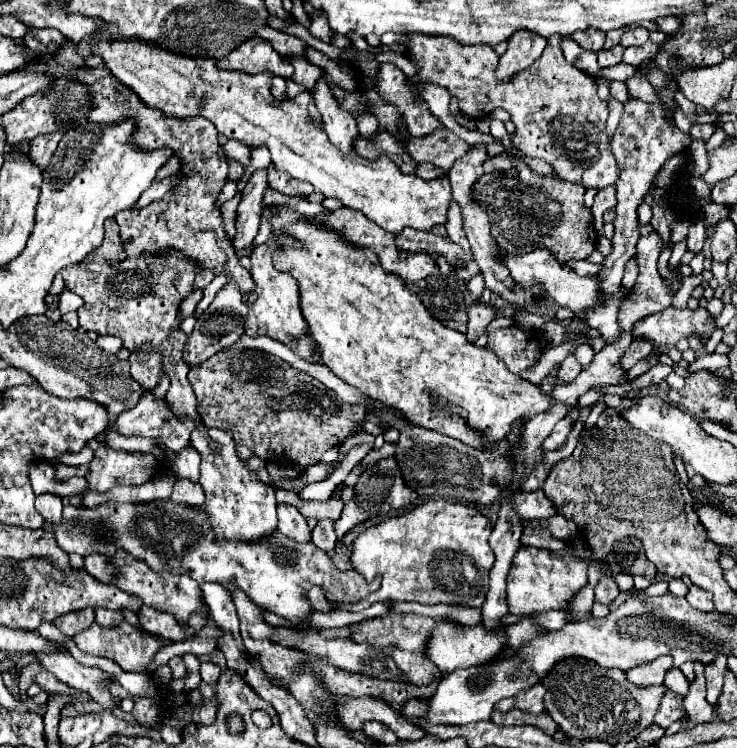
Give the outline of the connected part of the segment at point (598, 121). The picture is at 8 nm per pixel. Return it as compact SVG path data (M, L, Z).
M410 35L410 39L402 39L402 45L406 47L406 57L418 67L414 77L406 77L406 85L418 97L420 85L436 83L446 87L458 99L460 111L472 119L504 107L516 125L516 133L510 139L522 153L548 161L564 181L596 189L614 185L618 169L606 137L608 105L596 95L596 79L568 63L560 47L548 45L540 61L502 83L496 79L500 55L490 45L460 45L450 37L428 35Z

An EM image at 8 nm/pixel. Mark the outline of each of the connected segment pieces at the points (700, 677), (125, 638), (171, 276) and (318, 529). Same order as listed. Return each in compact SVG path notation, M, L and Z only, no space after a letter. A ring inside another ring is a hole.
M702 661L694 663L694 681L690 683L690 693L684 697L684 707L686 713L690 717L690 725L696 723L704 723L704 721L714 721L720 719L720 715L716 713L716 709L706 701L706 679L704 679L704 669L706 665L702 665Z
M92 623L88 629L74 635L74 641L84 653L108 657L108 659L116 661L124 671L134 671L134 673L148 673L148 667L150 667L154 655L162 647L174 643L174 641L168 641L164 637L154 637L150 633L144 633L140 627L128 625L128 623L122 623L122 625L116 625L116 627L100 627L98 623Z
M108 219L102 245L88 253L80 263L62 269L62 277L66 287L84 299L84 309L78 309L80 327L100 335L114 333L128 351L136 351L144 343L156 347L162 353L162 367L170 375L166 401L172 411L178 417L192 419L196 427L204 425L196 411L194 391L186 379L190 367L182 361L186 335L178 329L178 305L192 291L196 277L196 273L184 265L184 257L180 257L180 253L168 253L168 257L138 257L132 261L124 253L116 219Z
M322 519L318 521L318 525L312 529L312 543L322 549L322 551L330 551L336 545L336 531L334 531L334 521L332 519Z

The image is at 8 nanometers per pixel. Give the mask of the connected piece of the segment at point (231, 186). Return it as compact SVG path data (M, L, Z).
M228 180L224 187L222 188L222 191L218 197L218 201L217 201L217 205L219 207L221 207L221 205L232 199L237 193L237 182L236 181L231 181L231 180Z

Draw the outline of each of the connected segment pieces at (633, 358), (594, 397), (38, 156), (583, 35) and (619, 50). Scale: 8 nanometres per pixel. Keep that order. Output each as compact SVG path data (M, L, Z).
M632 341L632 345L628 347L628 351L622 355L622 361L620 361L622 369L628 371L628 369L630 369L632 365L636 365L642 357L650 355L652 347L654 347L654 345L652 345L650 341Z
M590 389L578 399L578 406L584 408L593 405L604 393L597 389Z
M48 133L48 135L38 135L36 139L32 139L30 143L30 151L28 151L28 157L32 159L32 163L36 167L40 167L42 171L48 167L48 161L52 159L54 151L56 151L56 145L60 141L62 133Z
M588 27L584 31L576 31L572 33L572 39L576 39L576 43L584 49L590 49L590 51L600 51L604 47L604 31L596 29L596 27Z
M616 45L612 49L606 49L606 51L600 51L598 53L598 63L602 67L610 67L610 65L616 65L622 61L622 53L624 53L624 47L622 45Z

